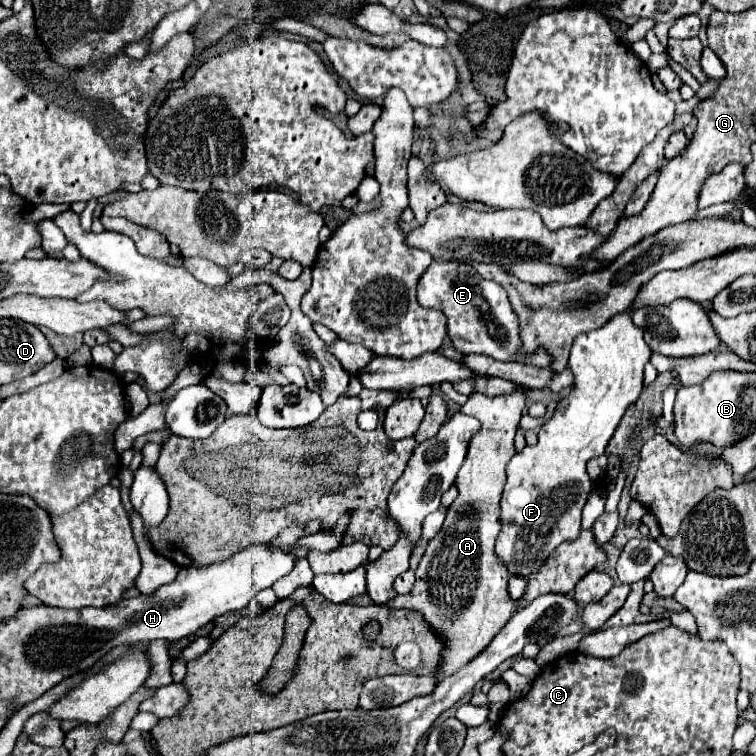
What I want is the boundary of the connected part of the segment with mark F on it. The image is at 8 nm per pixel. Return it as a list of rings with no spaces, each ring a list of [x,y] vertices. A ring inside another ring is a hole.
[[[620,313],[604,327],[574,341],[568,361],[574,373],[570,395],[560,399],[552,417],[540,425],[538,443],[516,453],[506,469],[508,481],[500,499],[502,531],[496,539],[496,557],[510,575],[530,577],[560,543],[574,541],[580,535],[582,507],[592,491],[586,463],[604,455],[622,415],[640,397],[644,365],[650,355],[644,331],[632,323],[630,313]]]

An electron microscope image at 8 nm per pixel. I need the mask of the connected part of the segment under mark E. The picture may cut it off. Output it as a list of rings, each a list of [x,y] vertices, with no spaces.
[[[434,261],[418,279],[416,299],[424,309],[442,311],[448,319],[448,337],[460,353],[484,353],[500,361],[508,361],[520,347],[518,319],[508,303],[504,287],[494,281],[480,279],[466,263]]]

